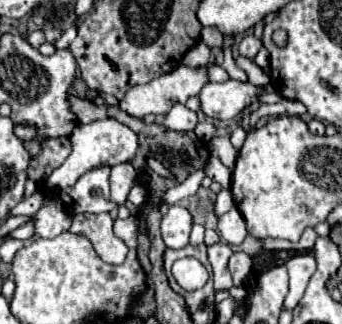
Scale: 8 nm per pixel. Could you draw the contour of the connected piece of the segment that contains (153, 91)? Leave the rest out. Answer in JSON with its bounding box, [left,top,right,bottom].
[119,65,207,119]

